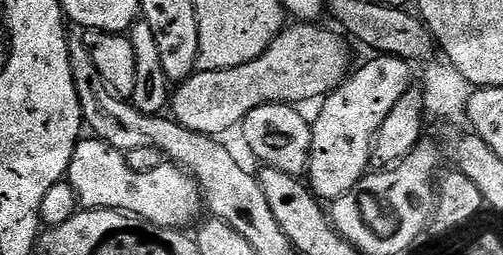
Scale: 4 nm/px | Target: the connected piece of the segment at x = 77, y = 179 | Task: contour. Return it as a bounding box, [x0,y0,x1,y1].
[68,135,204,231]

